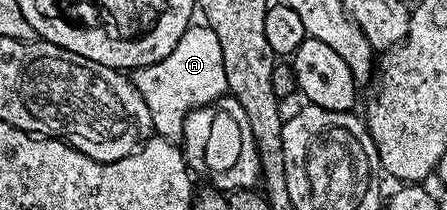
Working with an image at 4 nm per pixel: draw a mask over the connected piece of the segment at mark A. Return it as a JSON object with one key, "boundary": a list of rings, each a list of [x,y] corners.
{"boundary":[[[190,25],[186,29],[183,37],[179,37],[179,45],[175,45],[175,49],[171,49],[163,61],[136,68],[131,75],[135,89],[139,89],[143,101],[147,101],[147,109],[151,109],[154,132],[160,138],[170,141],[180,140],[185,118],[196,107],[216,103],[227,91],[219,37],[215,37],[209,26],[197,26]]]}

